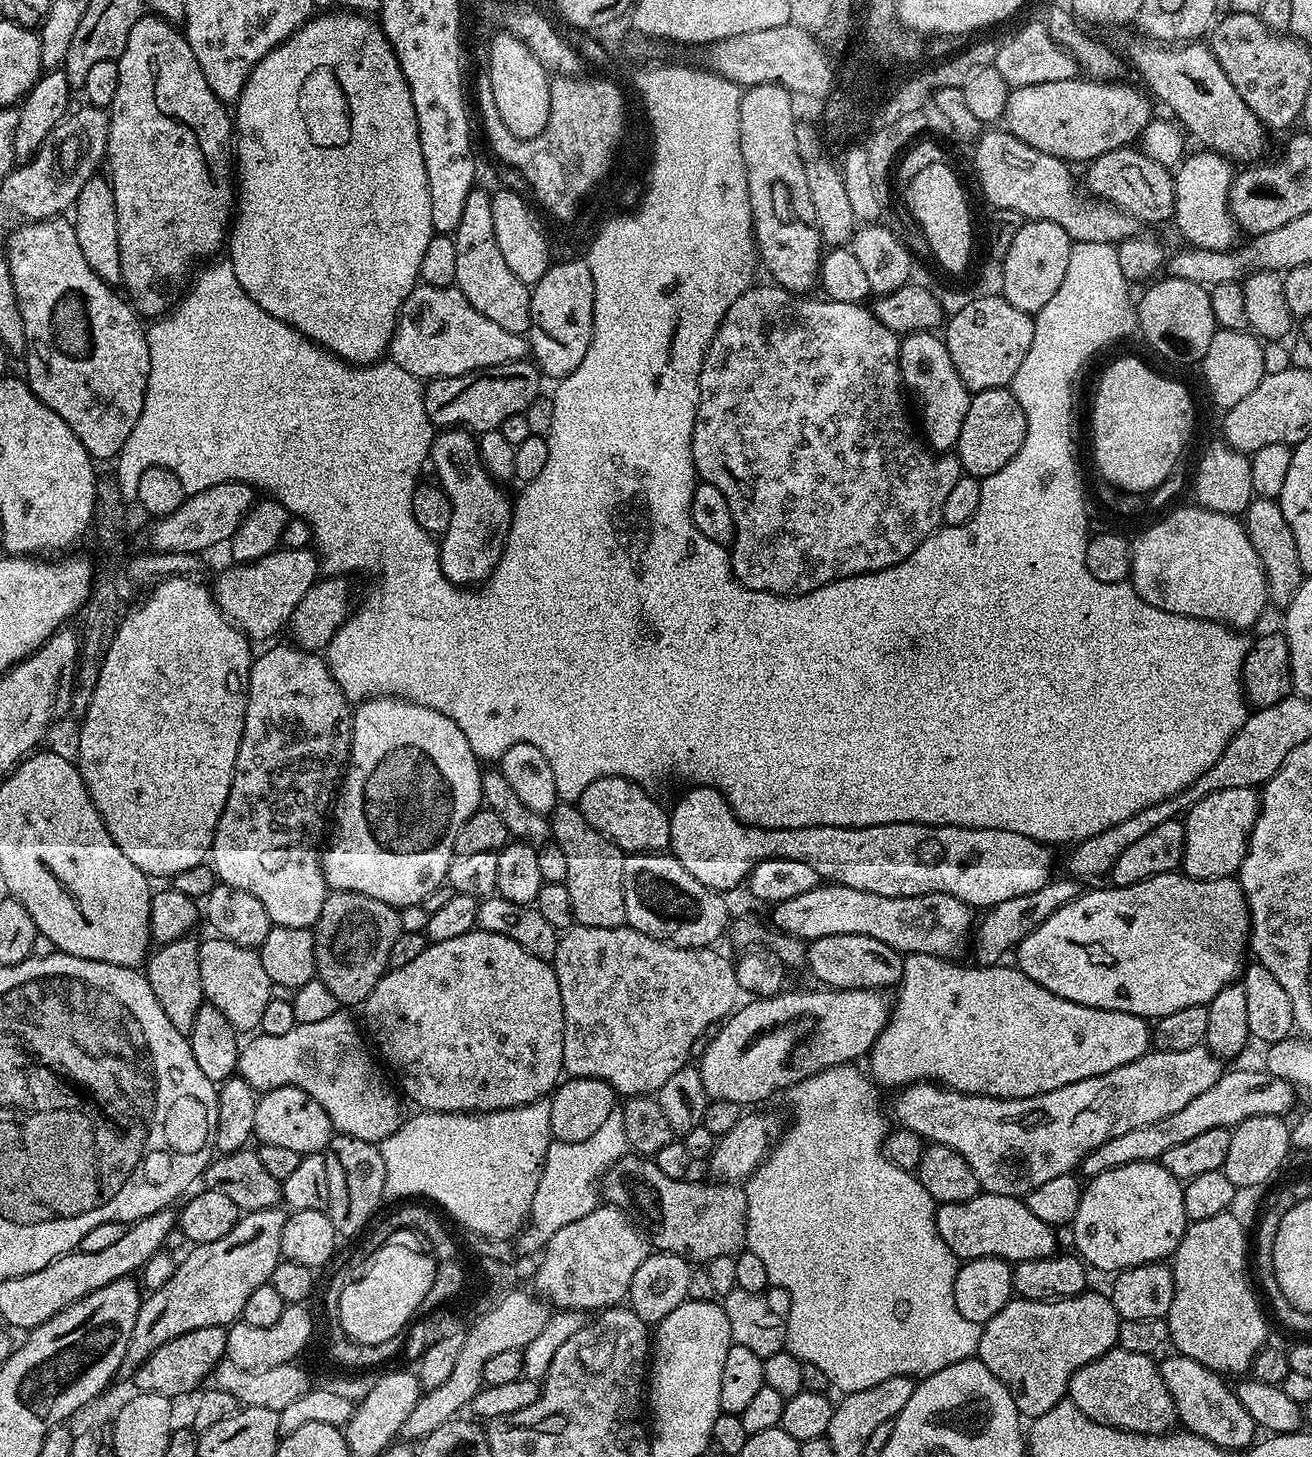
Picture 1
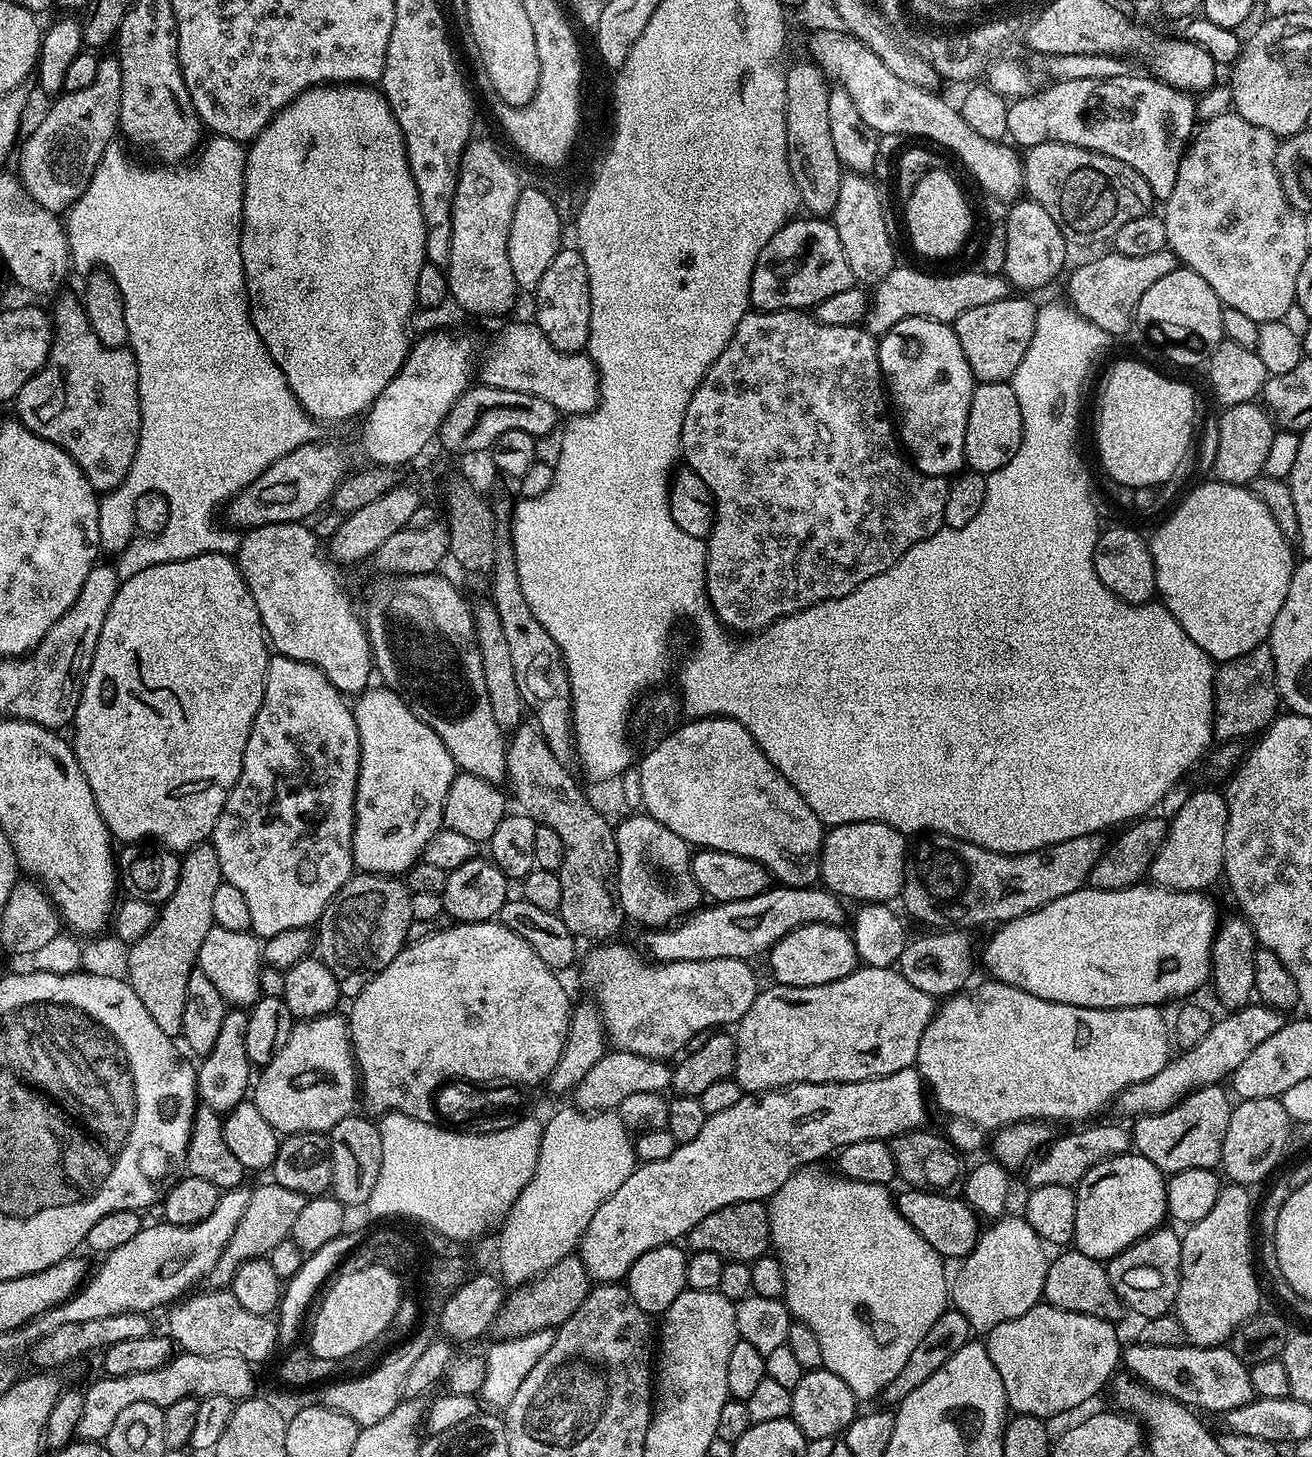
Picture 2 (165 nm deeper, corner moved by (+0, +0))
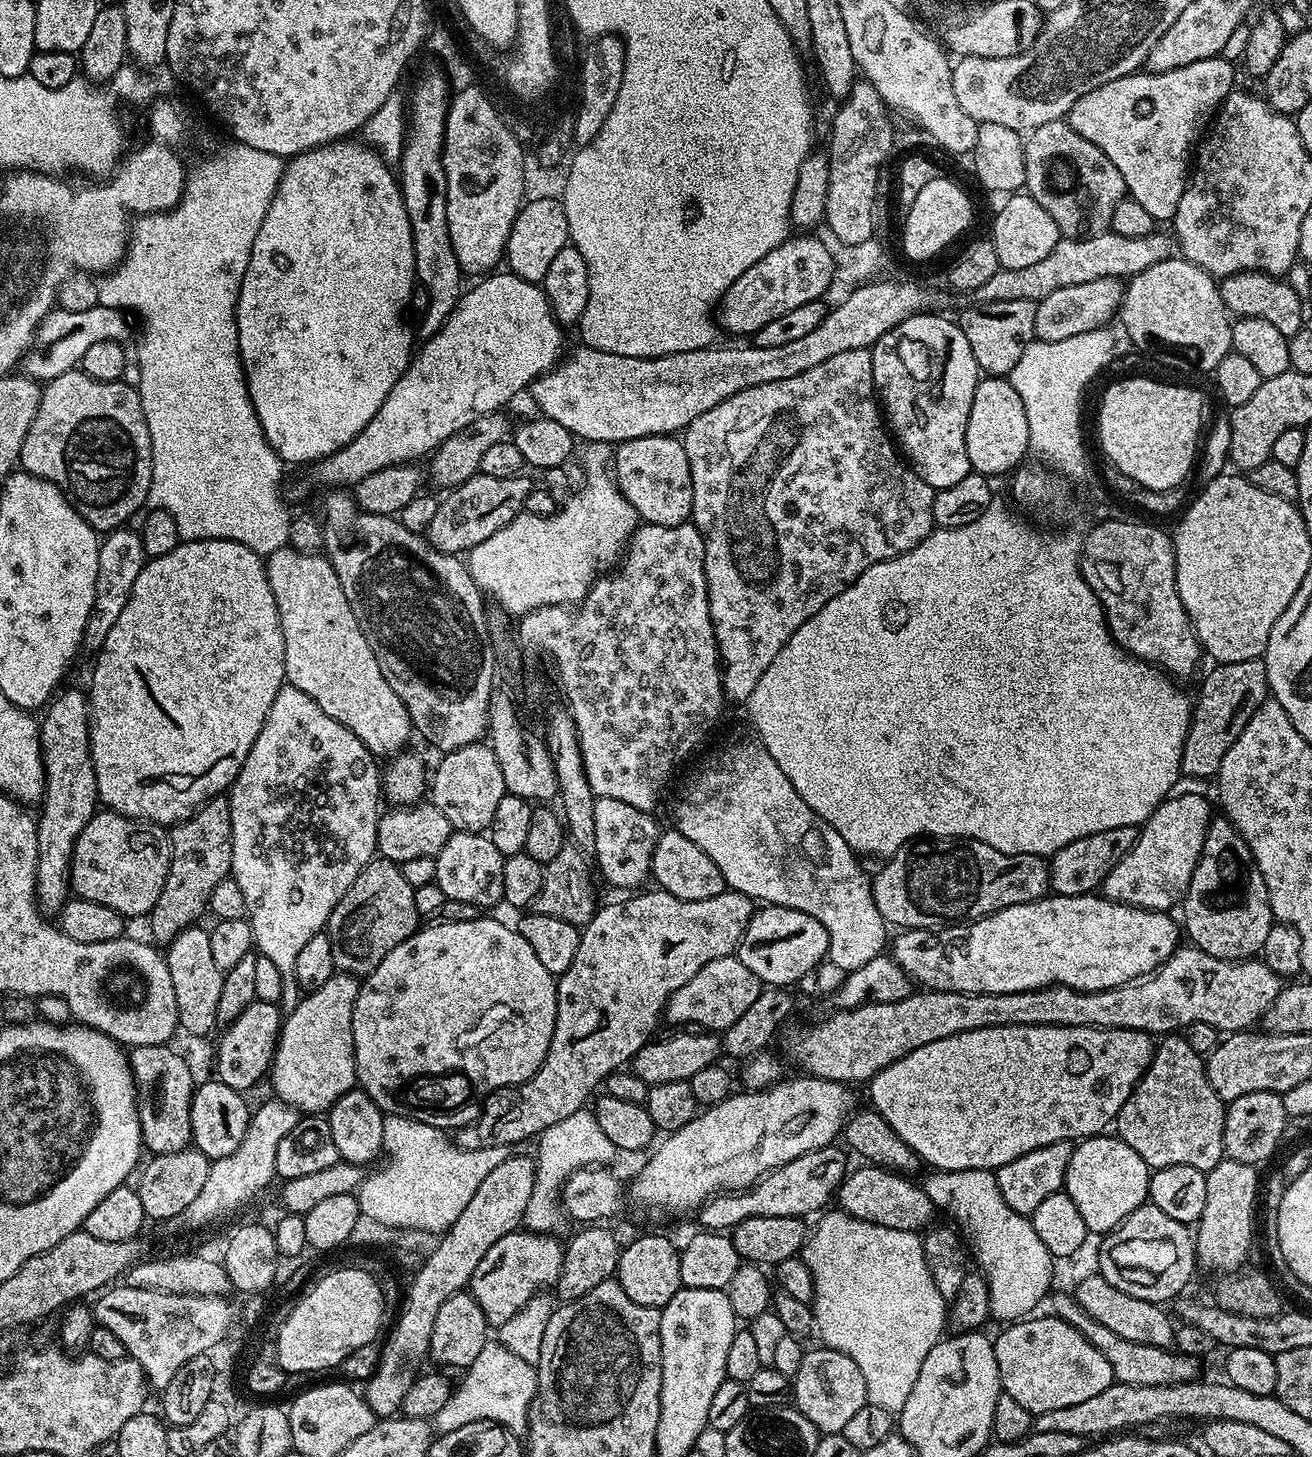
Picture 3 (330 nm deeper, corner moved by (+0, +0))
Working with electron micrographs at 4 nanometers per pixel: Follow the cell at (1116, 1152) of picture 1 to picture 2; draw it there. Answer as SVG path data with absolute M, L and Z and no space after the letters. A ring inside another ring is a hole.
M1089 1123L1087 1126L1080 1126L1077 1132L1068 1132L1065 1136L1057 1135L1027 1165L1029 1189L1038 1186L1066 1186L1072 1188L1080 1183L1081 1178L1098 1162L1106 1162L1115 1156L1129 1155L1132 1148L1132 1134L1127 1127L1120 1124L1096 1124ZM1089 1127L1089 1128L1088 1128ZM1060 1136L1060 1137L1059 1137Z

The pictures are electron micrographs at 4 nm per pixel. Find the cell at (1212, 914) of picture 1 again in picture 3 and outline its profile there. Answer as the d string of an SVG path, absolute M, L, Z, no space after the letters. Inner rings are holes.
M1049 894L1043 900L1006 906L1006 910L998 910L980 920L939 930L910 928L897 931L890 944L890 955L917 985L934 992L1001 996L1029 992L1035 988L1051 988L1058 984L1079 992L1097 992L1122 986L1139 976L1148 976L1175 954L1182 940L1182 932L1177 921L1175 924L1170 917L1168 912L1151 912L1148 908L1119 904L1117 900L1109 900L1100 894Z

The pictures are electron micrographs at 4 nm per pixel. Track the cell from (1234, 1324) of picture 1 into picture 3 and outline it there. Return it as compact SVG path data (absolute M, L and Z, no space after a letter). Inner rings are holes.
M1225 1158L1206 1173L1206 1210L1202 1210L1202 1218L1194 1232L1196 1262L1203 1271L1205 1268L1215 1274L1231 1274L1245 1267L1244 1259L1252 1248L1252 1227L1256 1224L1256 1216L1258 1224L1258 1193L1262 1188L1262 1180L1256 1177L1256 1172L1253 1165Z

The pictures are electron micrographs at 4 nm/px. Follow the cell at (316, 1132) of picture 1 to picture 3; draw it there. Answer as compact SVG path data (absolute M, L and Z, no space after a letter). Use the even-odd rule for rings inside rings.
M337 971L330 982L318 986L318 990L307 993L293 1012L283 1017L280 1040L270 1065L272 1088L275 1099L284 1100L301 1114L324 1114L342 1094L357 1087L356 1059L354 1058L354 1034L352 1033L352 1011L360 993L361 981L346 972Z

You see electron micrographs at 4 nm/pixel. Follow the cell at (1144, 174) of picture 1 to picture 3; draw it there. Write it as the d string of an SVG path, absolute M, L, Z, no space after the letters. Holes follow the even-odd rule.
M1067 119L1055 120L1054 122L1046 122L1042 126L1033 128L1031 132L1024 136L1024 153L1026 154L1026 182L1024 183L1024 188L1026 189L1027 195L1032 196L1034 202L1038 202L1038 206L1042 206L1042 210L1046 210L1046 214L1050 214L1050 218L1054 218L1061 237L1083 238L1086 236L1096 236L1099 232L1109 231L1112 215L1114 214L1114 206L1118 206L1118 202L1125 199L1126 189L1122 174L1118 174L1118 166L1114 166L1114 162L1110 162L1110 158L1106 158L1106 154L1102 154L1102 150L1098 150L1098 146L1094 146L1094 142L1086 142L1086 138L1079 136L1068 125Z

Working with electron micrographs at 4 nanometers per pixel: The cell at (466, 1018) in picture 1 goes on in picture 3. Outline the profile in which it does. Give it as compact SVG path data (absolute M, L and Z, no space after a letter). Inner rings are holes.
M481 918L478 920L471 920L470 922L432 922L427 926L421 927L410 938L406 938L406 942L402 942L398 946L394 946L394 950L390 950L390 954L386 954L386 958L382 958L382 962L378 962L378 966L373 972L368 973L363 977L360 993L354 1002L354 1010L352 1011L352 1033L354 1034L354 1058L356 1059L356 1079L359 1087L365 1092L368 1097L373 1100L380 1111L385 1114L394 1116L412 1116L415 1114L417 1117L426 1117L428 1124L435 1128L443 1128L445 1130L455 1130L462 1125L462 1110L460 1107L460 1098L457 1095L458 1088L454 1083L454 1074L459 1077L464 1073L464 1068L468 1068L468 1076L472 1076L472 1080L476 1080L476 1084L480 1084L480 1088L488 1088L491 1092L496 1091L497 1088L511 1088L518 1084L524 1084L536 1071L542 1066L542 1062L546 1058L546 1050L550 1050L550 1038L554 1038L554 1022L558 1014L558 1002L556 1001L556 981L557 977L550 974L550 970L546 970L546 966L542 966L541 960L534 954L533 948L530 947L530 942L526 942L526 938L522 938L522 934L515 928L507 928L500 920L487 920ZM419 1076L425 1076L424 1084L408 1084L411 1080L416 1080Z

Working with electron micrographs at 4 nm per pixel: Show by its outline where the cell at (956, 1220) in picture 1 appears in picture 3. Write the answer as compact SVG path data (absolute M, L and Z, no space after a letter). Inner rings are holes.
M853 1167L836 1189L834 1200L839 1211L866 1222L874 1222L878 1226L890 1226L890 1230L919 1233L933 1223L932 1215L937 1215L937 1208L923 1189L916 1182L910 1181L913 1179L886 1168L860 1167L864 1168Z

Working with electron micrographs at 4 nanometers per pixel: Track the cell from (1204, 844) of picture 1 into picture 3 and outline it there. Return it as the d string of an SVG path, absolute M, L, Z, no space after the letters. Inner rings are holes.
M1196 792L1176 795L1169 795L1168 799L1153 810L1150 818L1137 831L1134 846L1128 851L1126 858L1122 858L1122 862L1118 862L1118 866L1114 866L1114 870L1110 870L1110 874L1104 879L1102 892L1107 899L1135 908L1148 908L1151 912L1168 912L1175 904L1177 907L1183 901L1190 886L1190 878L1194 878L1194 866L1198 866L1198 858L1206 842L1206 830L1214 819L1214 812L1208 805L1207 798Z

